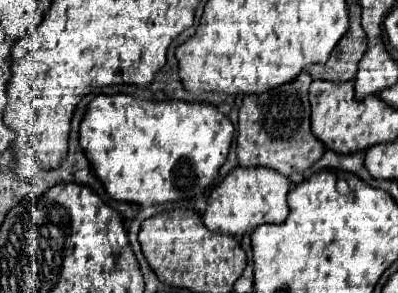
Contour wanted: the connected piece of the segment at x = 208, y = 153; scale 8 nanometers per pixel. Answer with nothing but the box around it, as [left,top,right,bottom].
[80,93,232,205]

